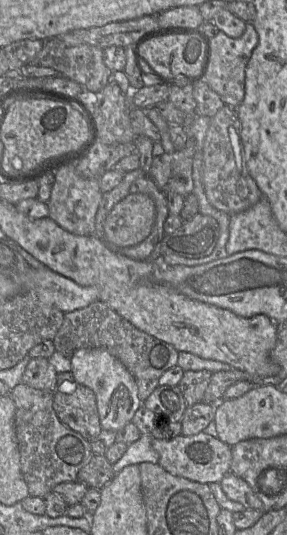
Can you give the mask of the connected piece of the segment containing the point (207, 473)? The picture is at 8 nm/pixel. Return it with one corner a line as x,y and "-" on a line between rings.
205,432
192,436
177,436
172,439
152,439
152,447
159,454
159,465
172,475
195,482
220,483
230,471
231,446

